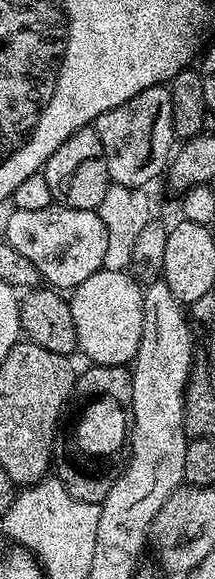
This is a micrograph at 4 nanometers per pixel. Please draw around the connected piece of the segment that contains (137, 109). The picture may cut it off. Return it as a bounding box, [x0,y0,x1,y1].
[94,84,173,188]

